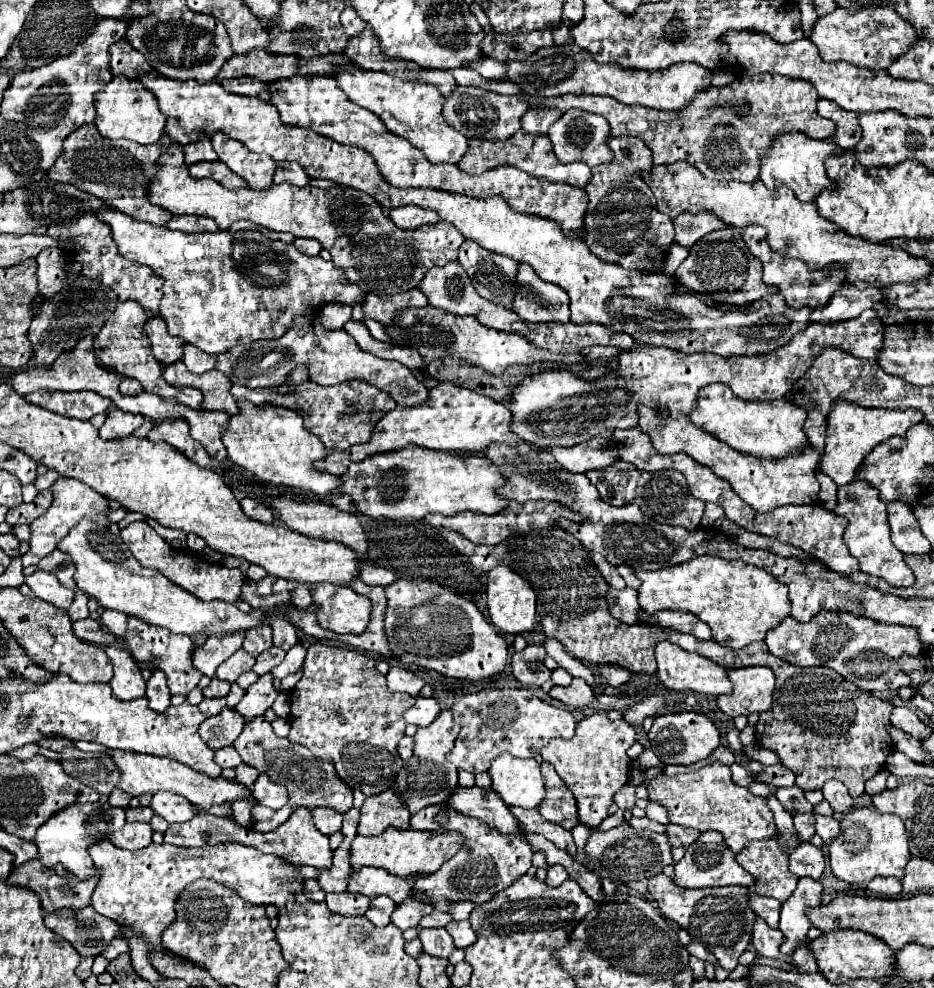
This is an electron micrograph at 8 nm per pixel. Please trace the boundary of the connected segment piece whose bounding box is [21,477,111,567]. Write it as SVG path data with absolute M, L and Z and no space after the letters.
M61 477L57 479L51 487L51 493L53 493L53 501L51 501L51 507L41 515L37 517L33 523L31 523L31 539L29 539L29 551L21 557L23 559L23 567L27 565L37 565L41 557L49 555L57 543L83 519L83 517L89 517L93 523L101 525L101 527L109 527L111 521L109 521L109 503L103 495L99 495L97 491L89 489L85 483L77 481L77 479L67 479L67 477Z

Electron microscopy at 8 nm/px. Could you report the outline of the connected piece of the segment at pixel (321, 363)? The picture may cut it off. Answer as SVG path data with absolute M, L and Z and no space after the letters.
M317 314L297 317L291 329L283 335L283 339L293 341L291 347L299 355L297 363L307 361L309 377L317 385L337 385L351 379L363 379L379 387L381 391L389 393L397 401L397 405L419 405L421 401L427 401L427 387L421 385L405 365L401 365L399 361L385 361L361 351L359 345L353 341L353 337L345 333L345 329L337 331L325 329Z

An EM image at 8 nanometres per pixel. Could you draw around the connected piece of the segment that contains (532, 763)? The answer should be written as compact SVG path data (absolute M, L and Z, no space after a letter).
M501 753L501 757L491 761L491 767L489 767L487 773L491 775L493 791L509 807L517 805L517 807L523 807L523 809L535 809L545 797L543 777L539 773L539 763L535 759L519 759L519 757L513 757L511 753Z

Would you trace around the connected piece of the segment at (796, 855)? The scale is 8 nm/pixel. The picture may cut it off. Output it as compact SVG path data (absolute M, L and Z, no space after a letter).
M801 843L791 855L789 855L789 869L793 875L799 877L811 877L819 879L825 869L825 857L821 849L817 849L811 843Z

